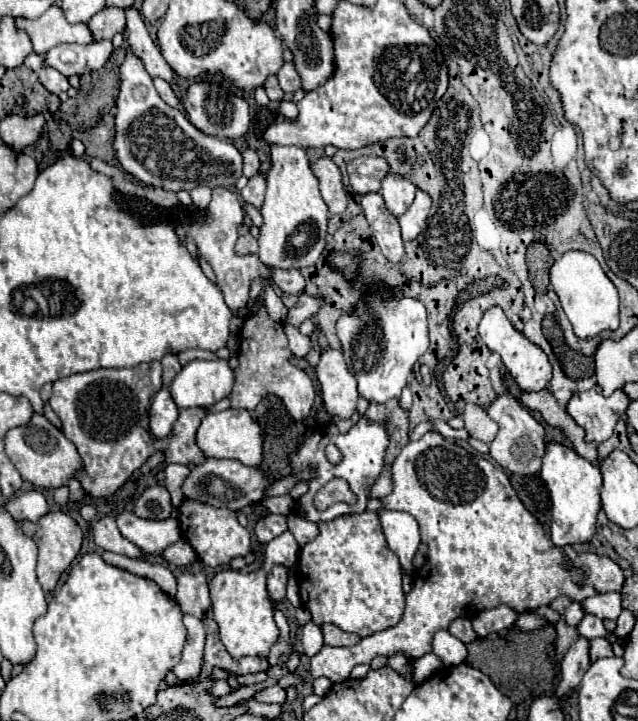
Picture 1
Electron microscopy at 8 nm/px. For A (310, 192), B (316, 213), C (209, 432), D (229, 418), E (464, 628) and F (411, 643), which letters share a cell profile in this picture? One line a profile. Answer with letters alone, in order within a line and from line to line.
A B
C D
E
F

